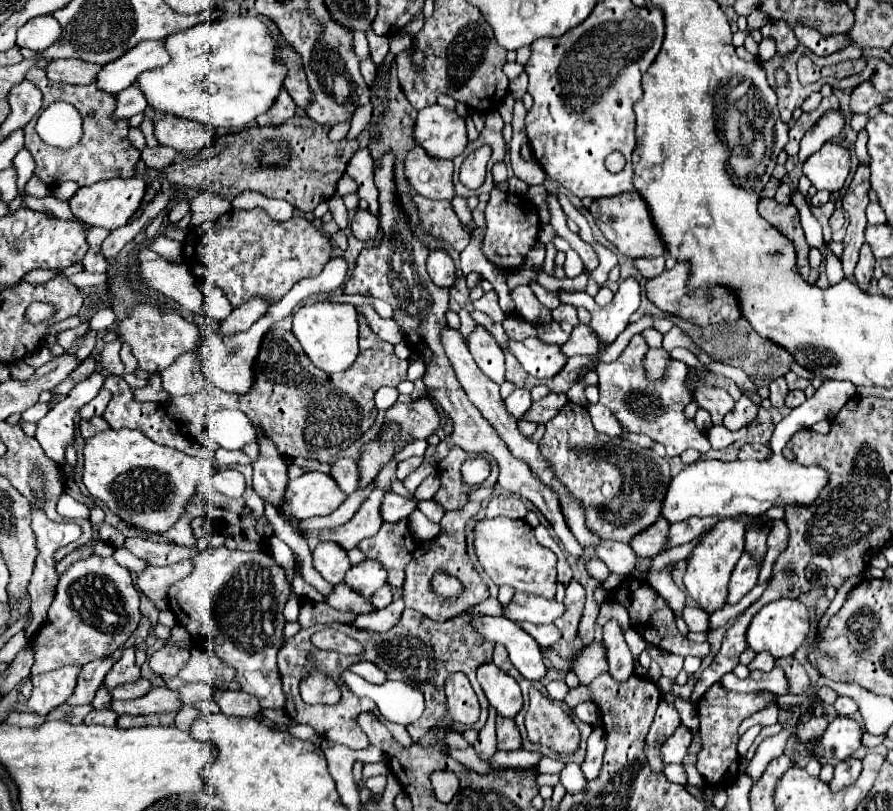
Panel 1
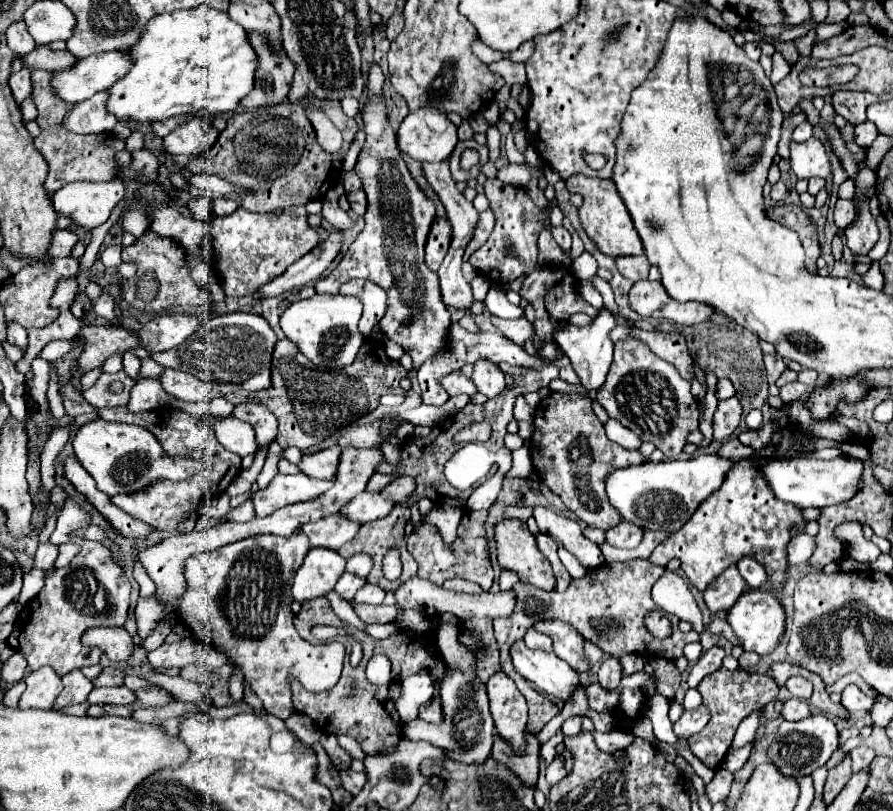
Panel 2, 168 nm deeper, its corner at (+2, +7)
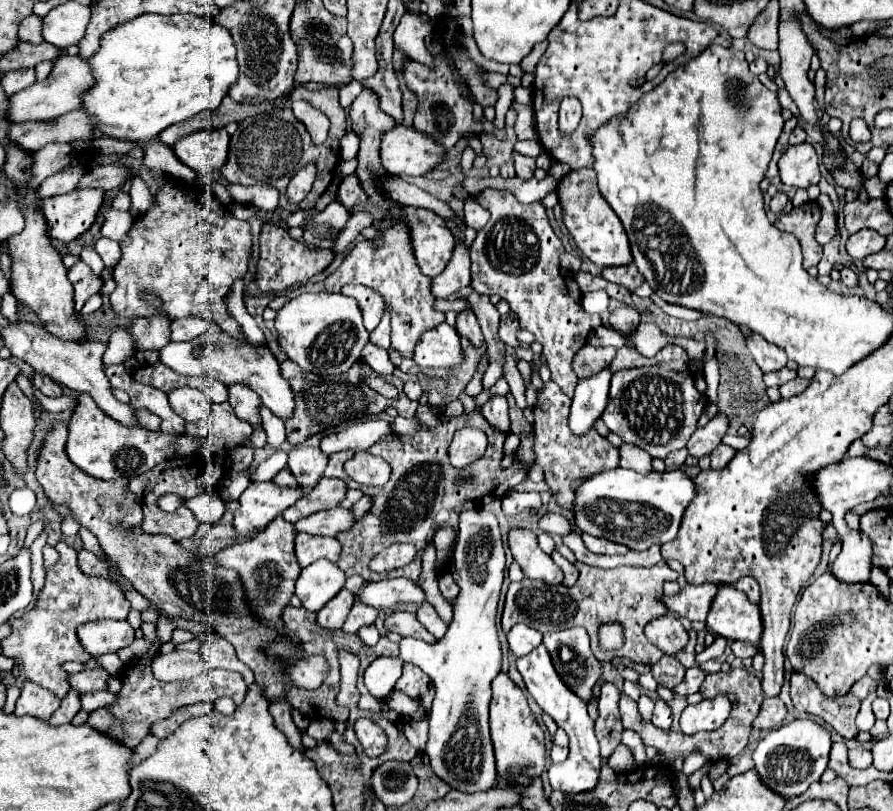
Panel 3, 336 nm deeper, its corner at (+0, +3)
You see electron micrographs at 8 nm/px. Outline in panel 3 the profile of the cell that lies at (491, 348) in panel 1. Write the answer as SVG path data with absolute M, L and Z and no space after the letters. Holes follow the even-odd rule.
M495 396L491 398L485 406L483 406L483 416L485 420L497 428L499 432L503 434L509 434L511 432L511 420L509 420L509 414L507 414L507 400L503 396Z

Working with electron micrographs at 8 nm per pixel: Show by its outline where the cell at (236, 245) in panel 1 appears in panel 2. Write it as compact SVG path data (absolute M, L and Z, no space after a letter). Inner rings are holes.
M303 206L269 214L253 214L239 208L229 216L213 218L209 228L209 234L203 236L203 244L209 242L215 252L215 272L221 278L227 298L243 298L253 294L261 284L283 274L287 266L297 262L321 242L319 232L309 226L307 210Z

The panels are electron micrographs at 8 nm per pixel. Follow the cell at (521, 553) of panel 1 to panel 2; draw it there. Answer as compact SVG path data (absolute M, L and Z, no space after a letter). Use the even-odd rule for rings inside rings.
M501 520L501 522L495 524L493 532L495 532L495 542L497 542L497 562L503 570L515 572L521 582L533 584L541 590L553 590L555 588L555 576L553 576L553 570L549 566L549 560L537 548L535 536L529 532L525 522L521 522L521 520Z

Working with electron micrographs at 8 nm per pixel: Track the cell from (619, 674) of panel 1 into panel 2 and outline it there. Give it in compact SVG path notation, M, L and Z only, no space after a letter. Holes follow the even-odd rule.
M607 656L599 668L599 684L607 690L615 690L621 682L621 676L623 676L623 666L619 658Z

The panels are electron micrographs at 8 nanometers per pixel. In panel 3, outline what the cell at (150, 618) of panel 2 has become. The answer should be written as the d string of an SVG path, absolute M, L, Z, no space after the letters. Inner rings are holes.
M141 624L141 630L145 634L145 640L151 642L151 654L143 654L143 658L137 658L137 662L125 664L125 668L119 676L123 686L117 692L117 700L107 708L99 708L99 710L93 710L89 714L87 724L91 728L127 744L127 746L137 746L149 734L151 726L157 720L171 716L171 712L181 708L181 706L189 706L189 704L197 704L197 702L215 702L217 698L223 698L223 696L229 696L231 700L235 700L235 704L243 702L243 698L247 694L247 684L239 672L209 670L209 672L197 676L195 680L171 682L171 684L155 680L155 676L151 672L151 658L155 658L155 654L159 654L159 648L163 642L159 642L159 636L155 634L153 624ZM101 714L107 716L105 722L99 718Z

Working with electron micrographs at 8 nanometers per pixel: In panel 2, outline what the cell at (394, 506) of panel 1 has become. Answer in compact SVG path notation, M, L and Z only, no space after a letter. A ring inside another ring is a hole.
M361 492L347 506L341 508L341 514L349 520L371 522L379 518L387 518L389 510L393 510L395 502L385 498L381 492Z

